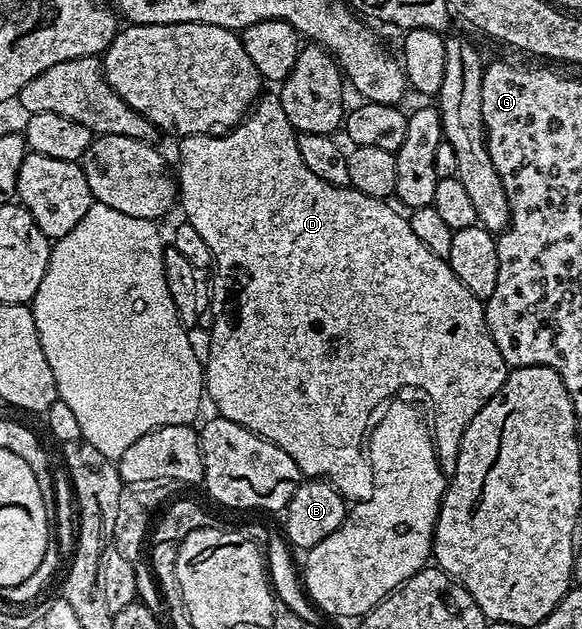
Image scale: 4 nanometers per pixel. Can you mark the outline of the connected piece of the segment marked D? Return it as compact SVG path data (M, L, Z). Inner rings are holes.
M263 95L257 101L256 107L243 119L242 123L223 131L221 134L207 134L204 136L183 136L178 148L178 160L182 165L179 166L178 172L176 168L176 192L180 197L180 208L186 211L184 216L185 223L196 226L200 238L204 238L204 242L208 242L208 250L212 257L213 267L218 267L218 285L215 286L214 292L218 295L218 313L214 316L214 325L210 328L210 345L207 346L206 352L204 348L204 388L208 393L208 400L215 404L217 415L228 418L232 422L236 422L240 426L244 426L248 430L255 432L257 436L264 437L268 442L272 442L276 446L280 446L280 450L284 450L284 454L288 454L292 458L292 462L296 462L296 466L301 470L303 477L321 478L334 485L343 498L350 502L359 500L367 500L372 498L372 490L374 489L374 479L372 478L372 466L368 459L367 453L364 451L364 445L368 440L368 429L371 427L372 419L370 415L374 412L377 404L385 405L391 398L397 394L401 388L423 388L430 395L430 400L434 403L434 424L432 420L432 435L436 441L438 450L438 463L442 465L443 472L453 474L456 470L456 462L460 454L460 446L462 445L462 435L467 426L472 422L472 418L476 418L478 411L500 390L500 386L505 382L508 375L508 365L504 357L500 354L500 350L496 346L496 342L492 338L492 334L486 325L486 310L483 301L473 296L464 286L464 282L460 282L460 278L456 278L456 274L450 269L449 263L439 253L432 251L428 246L424 246L424 242L420 242L420 238L416 236L412 230L409 219L405 215L401 216L396 209L390 205L385 199L370 197L366 193L362 193L360 189L351 186L339 186L330 184L324 178L320 178L316 174L312 174L312 170L308 170L308 166L304 166L304 158L300 158L300 150L298 149L298 133L294 131L293 126L288 122L288 114L284 114L282 103L279 102L277 95Z

